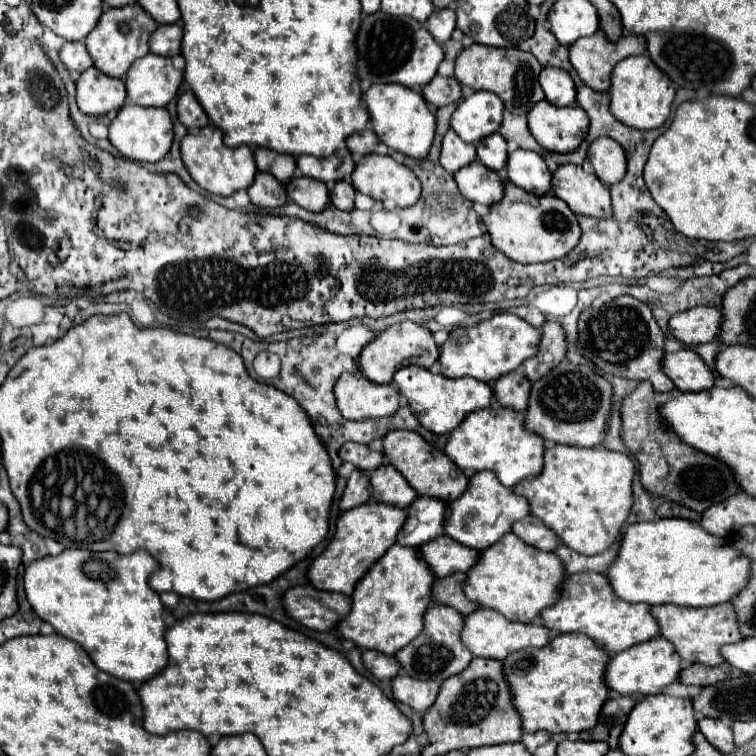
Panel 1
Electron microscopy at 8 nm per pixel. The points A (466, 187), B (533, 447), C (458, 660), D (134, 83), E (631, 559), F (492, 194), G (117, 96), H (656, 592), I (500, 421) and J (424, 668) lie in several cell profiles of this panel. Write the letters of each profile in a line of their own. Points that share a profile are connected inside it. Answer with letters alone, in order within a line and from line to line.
A F
B I
C J
D
E H
G

